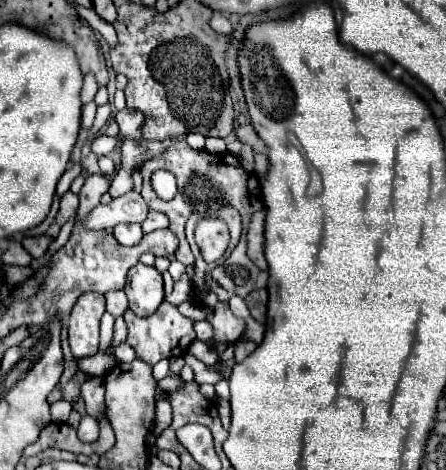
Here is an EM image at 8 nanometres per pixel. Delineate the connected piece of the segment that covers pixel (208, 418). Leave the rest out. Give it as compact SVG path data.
M183 383L181 389L167 393L167 399L173 407L173 423L169 429L171 433L187 423L201 423L211 429L215 443L227 439L227 431L221 425L215 405L199 393L197 383Z

